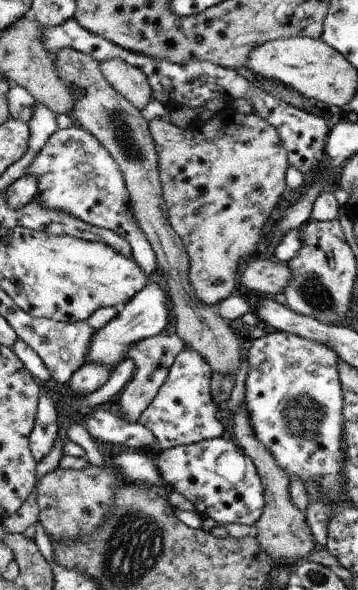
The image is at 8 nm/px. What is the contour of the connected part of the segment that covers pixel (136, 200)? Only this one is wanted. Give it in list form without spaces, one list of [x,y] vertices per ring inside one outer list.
[[[65,48],[60,50],[54,59],[54,68],[60,80],[75,90],[73,119],[76,119],[82,128],[100,141],[100,144],[112,155],[124,176],[132,214],[136,217],[155,255],[158,256],[158,264],[160,264],[158,276],[165,281],[165,288],[173,304],[176,333],[184,340],[187,349],[196,350],[210,364],[213,372],[236,374],[243,361],[239,337],[230,327],[230,323],[228,324],[228,321],[216,312],[216,305],[204,304],[196,296],[190,284],[189,256],[183,240],[168,222],[167,206],[162,196],[158,154],[154,148],[154,138],[150,134],[148,121],[140,113],[141,110],[132,106],[131,102],[110,86],[100,70],[100,62],[95,61],[88,54]]]

